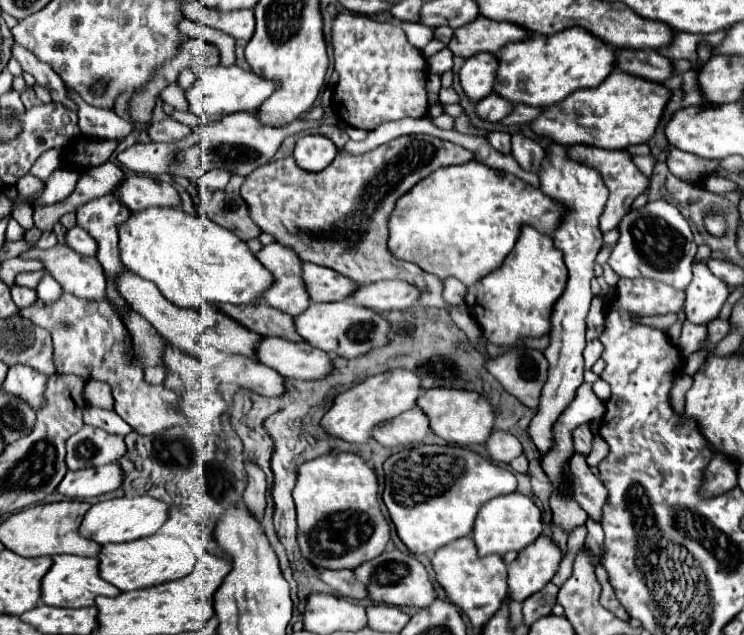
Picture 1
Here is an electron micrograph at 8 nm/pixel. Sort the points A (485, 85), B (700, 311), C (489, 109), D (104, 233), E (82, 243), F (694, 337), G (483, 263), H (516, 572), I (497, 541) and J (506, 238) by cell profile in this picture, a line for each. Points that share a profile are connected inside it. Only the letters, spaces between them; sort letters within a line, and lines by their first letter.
A
B
C
D
E
F
G J
H
I

